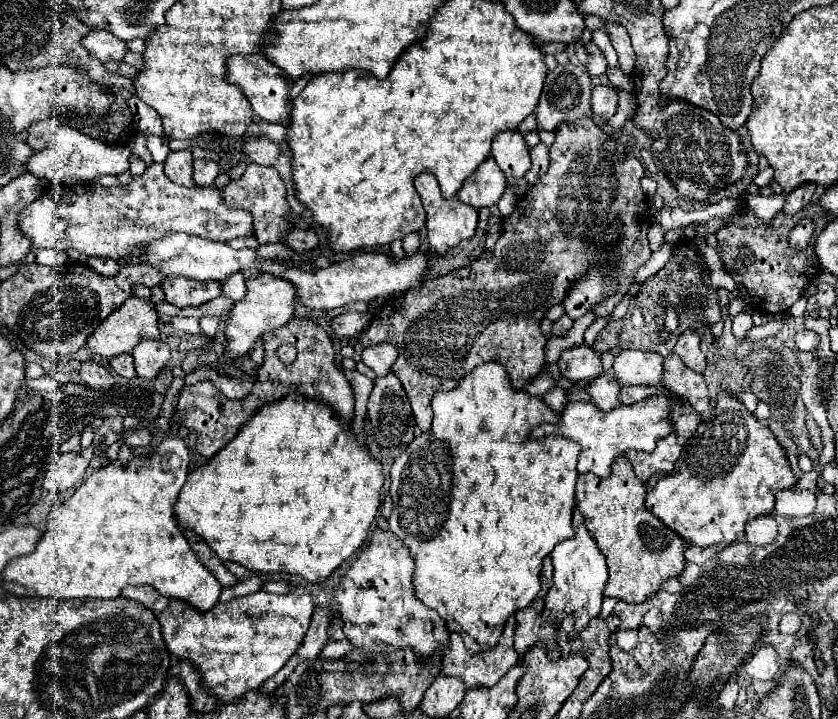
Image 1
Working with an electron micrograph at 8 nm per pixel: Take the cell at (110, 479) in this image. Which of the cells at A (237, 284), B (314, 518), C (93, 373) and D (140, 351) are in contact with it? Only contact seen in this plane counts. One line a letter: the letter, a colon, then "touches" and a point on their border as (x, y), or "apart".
A: apart
B: touches (176, 501)
C: apart
D: apart

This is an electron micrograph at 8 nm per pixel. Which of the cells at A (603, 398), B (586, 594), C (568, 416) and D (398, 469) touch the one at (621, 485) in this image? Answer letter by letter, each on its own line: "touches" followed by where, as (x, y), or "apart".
A: apart
B: touches (596, 546)
C: touches (596, 474)
D: touches (574, 491)

